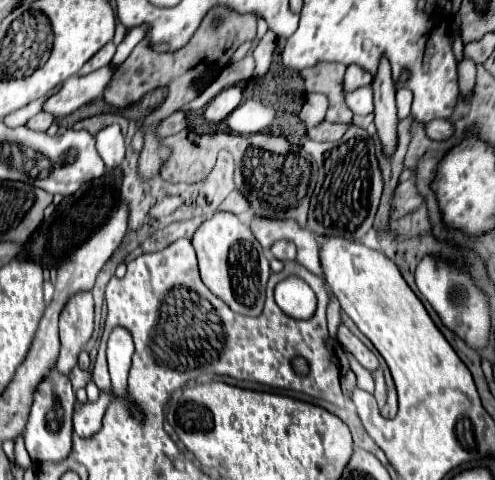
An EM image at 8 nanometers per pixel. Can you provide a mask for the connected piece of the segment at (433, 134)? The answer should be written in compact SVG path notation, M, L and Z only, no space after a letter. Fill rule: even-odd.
M432 120L426 124L426 134L432 140L448 140L454 134L454 126L448 120Z

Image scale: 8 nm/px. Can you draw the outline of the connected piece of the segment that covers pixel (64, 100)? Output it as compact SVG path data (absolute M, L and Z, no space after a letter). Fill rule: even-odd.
M104 66L88 76L72 76L68 78L58 92L46 98L42 110L52 114L54 118L64 118L78 110L80 106L92 102L94 98L100 98L104 92L104 86L108 86L110 78L114 74L114 68Z

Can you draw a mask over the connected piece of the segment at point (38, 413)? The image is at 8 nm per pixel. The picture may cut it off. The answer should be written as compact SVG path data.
M56 368L50 370L50 374L36 386L34 400L32 400L30 414L28 414L28 424L22 432L24 442L26 442L26 450L28 450L34 464L40 460L58 462L58 460L68 458L70 448L72 448L74 404L76 404L76 396L74 396L70 378L64 376L62 372L56 372Z

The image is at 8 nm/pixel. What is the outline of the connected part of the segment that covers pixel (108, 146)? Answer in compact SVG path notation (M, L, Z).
M110 124L96 134L96 150L104 160L106 168L118 168L126 156L126 142L120 132L120 126Z

